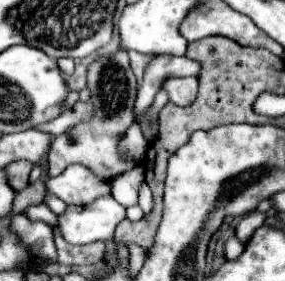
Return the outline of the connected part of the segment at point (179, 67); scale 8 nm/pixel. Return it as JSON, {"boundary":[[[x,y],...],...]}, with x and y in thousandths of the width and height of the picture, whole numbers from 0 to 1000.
{"boundary":[[[558,192],[537,199],[530,221],[509,242],[502,299],[481,327],[481,363],[474,363],[474,406],[495,406],[502,391],[523,384],[537,363],[537,342],[558,327],[565,292],[579,292],[600,270],[691,270],[698,235],[684,214],[663,214],[649,199],[593,199],[593,192]]]}

